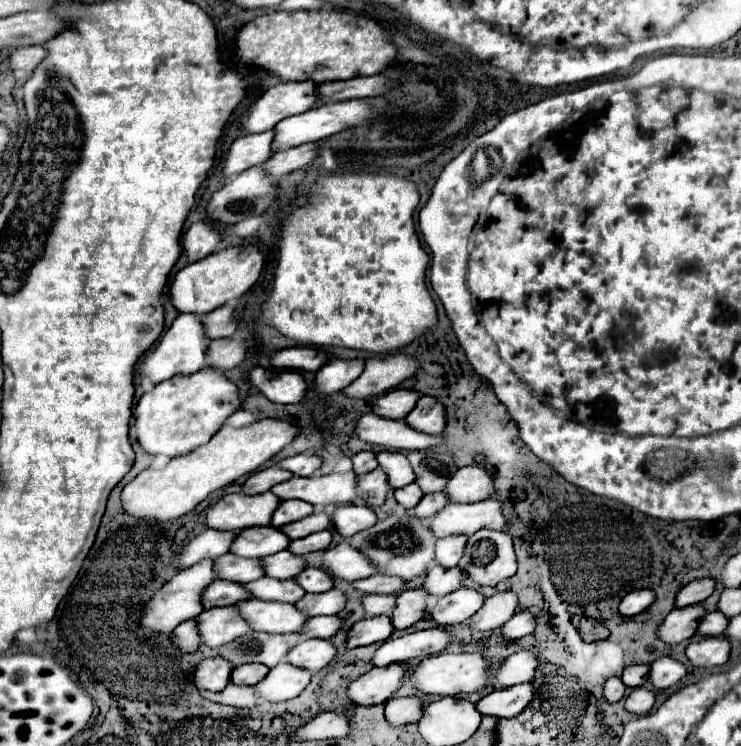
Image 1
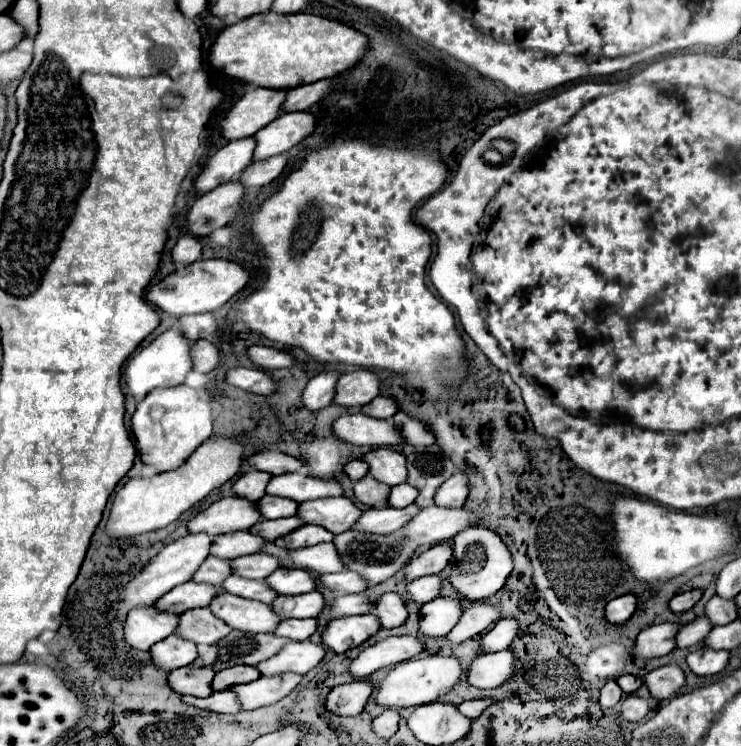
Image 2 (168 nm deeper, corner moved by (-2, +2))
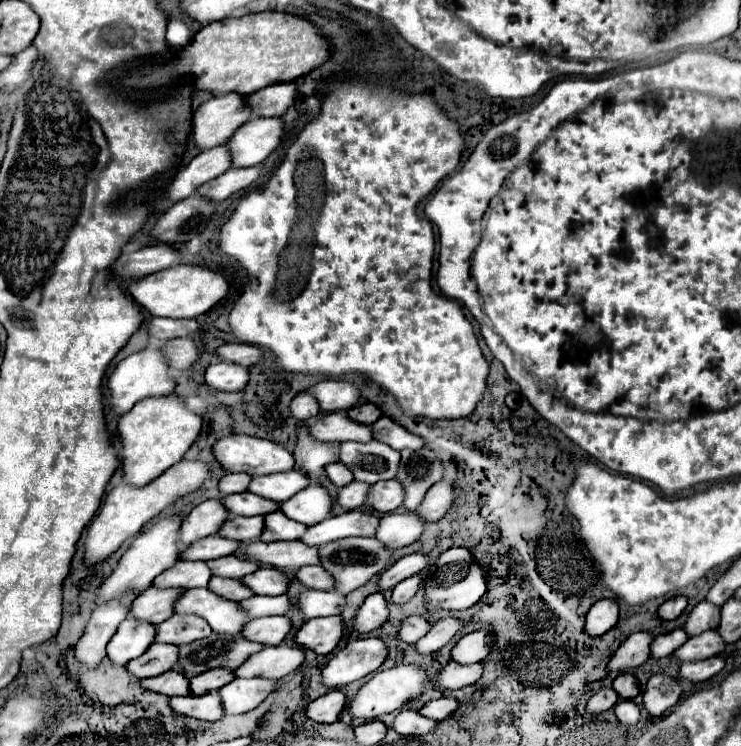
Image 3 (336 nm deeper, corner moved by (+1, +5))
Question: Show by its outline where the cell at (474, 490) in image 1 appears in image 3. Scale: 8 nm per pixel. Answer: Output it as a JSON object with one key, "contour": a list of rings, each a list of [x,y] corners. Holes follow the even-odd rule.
{"contour":[[[439,481],[437,485],[433,485],[433,489],[429,489],[425,499],[421,501],[417,515],[429,523],[439,521],[449,511],[451,503],[453,503],[453,489],[449,489],[449,483]]]}

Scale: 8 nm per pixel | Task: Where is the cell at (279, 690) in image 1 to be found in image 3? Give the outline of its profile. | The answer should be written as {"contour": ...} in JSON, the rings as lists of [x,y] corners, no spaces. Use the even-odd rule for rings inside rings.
{"contour":[[[233,679],[219,689],[225,715],[239,715],[255,709],[271,691],[275,681],[269,679]]]}

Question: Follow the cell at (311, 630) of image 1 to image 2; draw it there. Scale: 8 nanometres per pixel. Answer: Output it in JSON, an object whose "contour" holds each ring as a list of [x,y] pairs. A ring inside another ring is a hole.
{"contour":[[[306,618],[306,620],[282,620],[280,626],[276,628],[274,634],[284,636],[288,640],[306,640],[310,638],[318,628],[316,618]]]}

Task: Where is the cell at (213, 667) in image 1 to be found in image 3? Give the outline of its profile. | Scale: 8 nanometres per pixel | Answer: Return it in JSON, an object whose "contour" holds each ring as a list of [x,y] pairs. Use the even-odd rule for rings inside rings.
{"contour":[[[165,671],[153,679],[143,679],[141,687],[153,693],[161,693],[167,697],[173,695],[189,695],[189,681],[179,671]]]}

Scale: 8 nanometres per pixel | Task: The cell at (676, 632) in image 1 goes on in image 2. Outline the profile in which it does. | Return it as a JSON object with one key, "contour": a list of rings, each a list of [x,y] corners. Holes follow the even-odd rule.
{"contour":[[[662,622],[662,624],[652,624],[644,628],[638,634],[634,654],[642,658],[658,658],[658,656],[670,654],[676,648],[678,630],[680,630],[680,624],[676,622]]]}

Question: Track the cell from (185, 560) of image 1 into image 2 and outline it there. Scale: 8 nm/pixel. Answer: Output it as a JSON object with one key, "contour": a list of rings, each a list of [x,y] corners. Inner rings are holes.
{"contour":[[[200,532],[200,534],[188,534],[188,536],[180,538],[180,540],[164,546],[162,552],[140,574],[136,574],[128,582],[128,586],[126,586],[126,590],[124,590],[124,594],[120,598],[120,604],[118,604],[118,610],[120,610],[118,612],[118,618],[124,620],[128,610],[132,610],[132,608],[136,608],[140,604],[154,604],[160,596],[164,596],[166,592],[170,592],[174,586],[192,580],[194,572],[208,558],[210,546],[212,546],[212,536],[208,536],[204,532]]]}

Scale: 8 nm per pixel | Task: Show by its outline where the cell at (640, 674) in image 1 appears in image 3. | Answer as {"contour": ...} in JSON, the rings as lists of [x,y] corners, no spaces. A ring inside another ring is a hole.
{"contour":[[[621,673],[615,677],[613,681],[613,689],[621,699],[635,699],[641,691],[639,691],[639,681],[635,675],[629,673]]]}

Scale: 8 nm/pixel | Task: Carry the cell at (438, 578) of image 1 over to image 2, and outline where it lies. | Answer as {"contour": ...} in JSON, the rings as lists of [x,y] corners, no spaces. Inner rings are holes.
{"contour":[[[430,574],[430,576],[422,576],[422,578],[412,580],[408,584],[408,596],[418,604],[426,604],[426,602],[440,596],[440,588],[442,588],[442,576]]]}

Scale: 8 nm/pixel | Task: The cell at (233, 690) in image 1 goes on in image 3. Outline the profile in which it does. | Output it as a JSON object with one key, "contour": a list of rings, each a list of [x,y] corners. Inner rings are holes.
{"contour":[[[207,693],[201,697],[171,697],[169,699],[169,707],[183,717],[191,717],[191,719],[199,719],[199,721],[217,721],[223,717],[221,713],[221,701],[219,701],[219,693]]]}

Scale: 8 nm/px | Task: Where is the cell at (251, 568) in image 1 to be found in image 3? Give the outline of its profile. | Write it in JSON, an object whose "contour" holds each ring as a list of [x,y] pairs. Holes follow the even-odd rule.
{"contour":[[[177,561],[171,569],[165,569],[153,579],[153,585],[159,589],[169,587],[181,587],[181,589],[193,589],[193,587],[207,587],[211,573],[207,563],[203,561]]]}

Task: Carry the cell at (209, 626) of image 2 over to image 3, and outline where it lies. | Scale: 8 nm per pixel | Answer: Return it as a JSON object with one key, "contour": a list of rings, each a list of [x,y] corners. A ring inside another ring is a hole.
{"contour":[[[169,617],[155,629],[155,643],[171,643],[171,645],[185,645],[197,639],[205,639],[211,635],[209,625],[199,621],[199,617]]]}

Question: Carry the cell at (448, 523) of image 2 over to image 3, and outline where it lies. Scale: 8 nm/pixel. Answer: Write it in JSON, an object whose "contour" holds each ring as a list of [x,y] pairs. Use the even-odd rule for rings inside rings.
{"contour":[[[387,513],[381,517],[379,527],[375,531],[375,537],[387,547],[387,549],[397,549],[411,545],[419,539],[423,533],[423,521],[415,513]]]}

